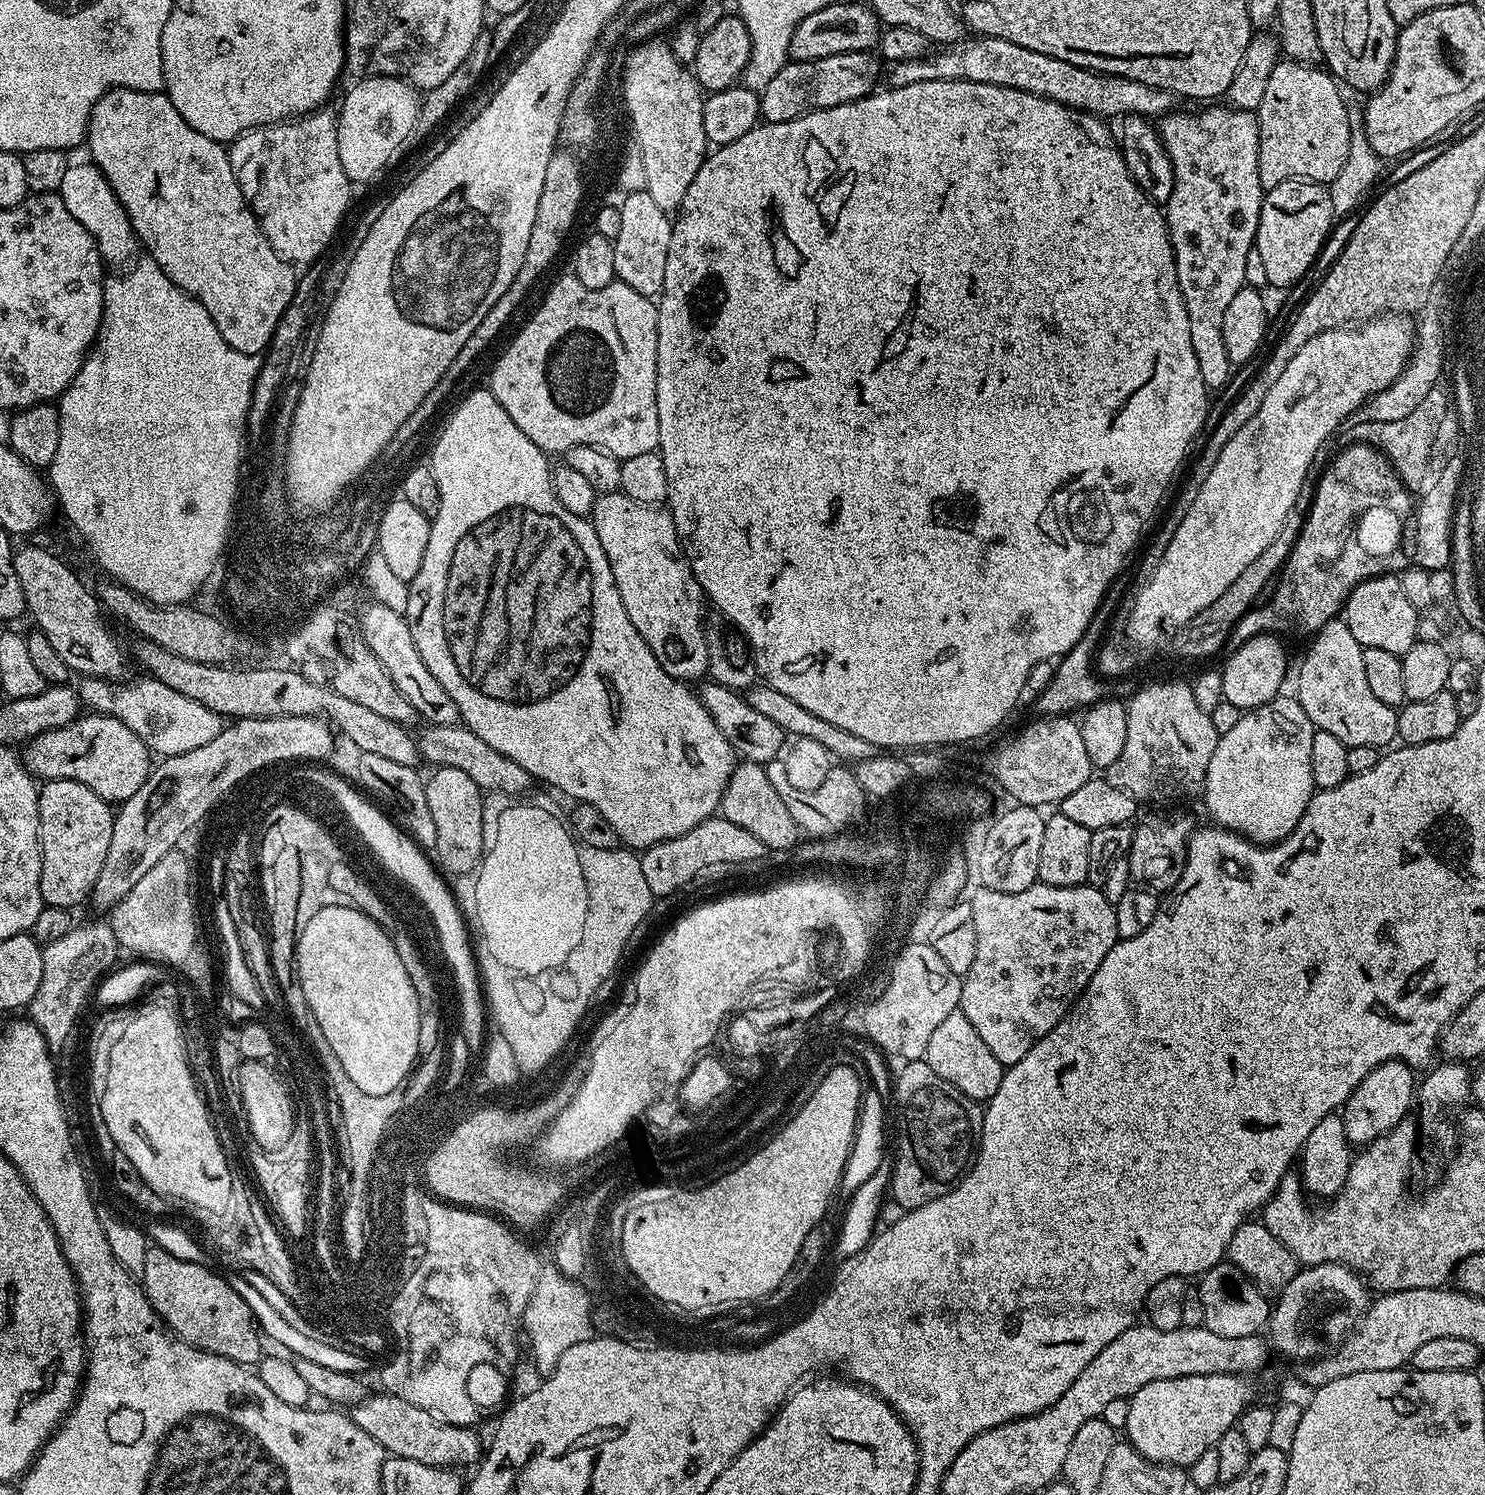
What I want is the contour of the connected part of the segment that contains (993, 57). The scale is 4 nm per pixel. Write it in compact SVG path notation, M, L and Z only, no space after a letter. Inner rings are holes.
M980 36L972 39L976 40L965 38L945 44L920 60L893 63L889 67L892 69L886 72L887 87L901 88L927 80L969 80L1038 94L1068 108L1077 108L1080 112L1089 112L1091 116L1101 118L1119 117L1121 114L1163 118L1173 111L1172 93L1146 86L1146 82L1134 82L1125 76L1109 76L1103 72L1093 72L1090 68L1079 68L1070 62L1062 62L1062 58L1038 54L1038 50L1026 50L1026 46L1018 46L1018 42L1006 42L1006 38Z

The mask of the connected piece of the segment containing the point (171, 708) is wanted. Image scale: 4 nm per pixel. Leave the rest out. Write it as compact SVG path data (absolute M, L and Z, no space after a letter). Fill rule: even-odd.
M147 674L141 677L141 680L125 679L123 682L99 680L96 676L81 679L81 684L78 684L81 701L87 707L89 704L93 713L126 722L126 726L142 738L149 753L160 758L198 750L198 746L206 746L206 742L218 738L225 728L219 712L210 710L202 702L194 702L194 698L186 698L186 694L178 694L178 690L170 690L166 682L158 682Z

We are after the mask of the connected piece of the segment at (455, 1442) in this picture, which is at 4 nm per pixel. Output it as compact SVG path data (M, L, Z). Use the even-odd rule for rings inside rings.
M378 1392L378 1395L371 1396L355 1405L350 1415L355 1424L370 1434L389 1455L411 1458L423 1465L449 1470L463 1469L463 1464L475 1465L481 1459L482 1444L480 1448L480 1436L475 1427L467 1428L446 1422L428 1410L411 1406L397 1395Z

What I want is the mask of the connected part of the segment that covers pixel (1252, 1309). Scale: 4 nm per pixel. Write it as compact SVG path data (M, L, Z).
M1221 1262L1213 1266L1210 1271L1203 1273L1199 1277L1200 1289L1198 1295L1204 1310L1204 1327L1214 1330L1214 1334L1222 1334L1222 1338L1246 1338L1257 1335L1261 1331L1260 1327L1267 1325L1270 1320L1270 1300L1267 1295L1256 1285L1250 1282L1232 1264Z

